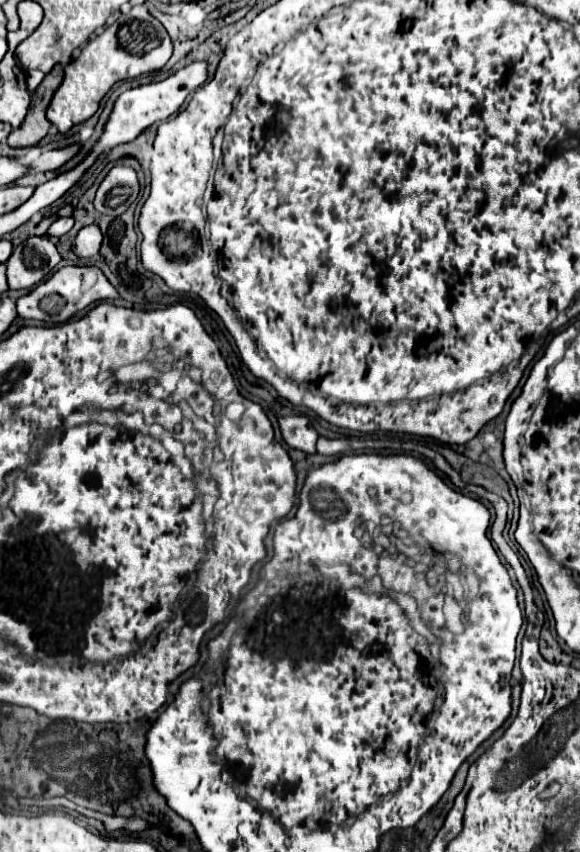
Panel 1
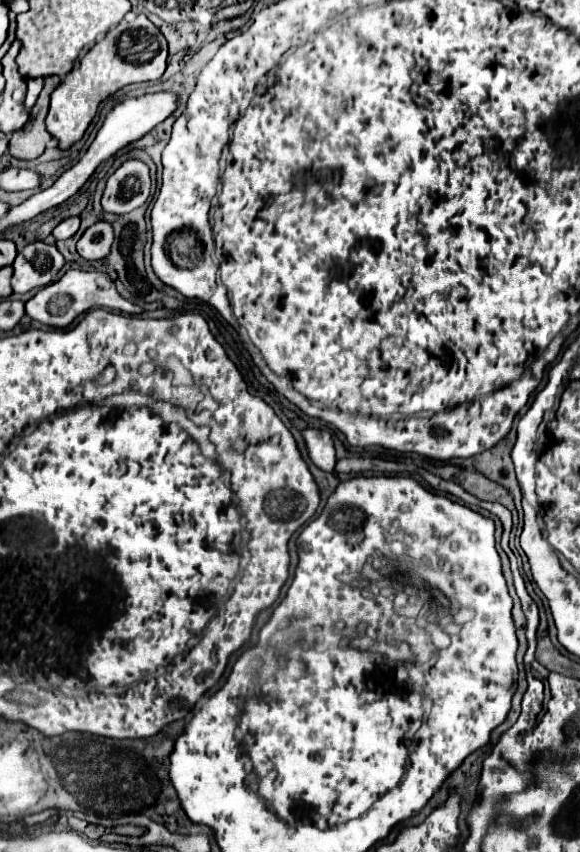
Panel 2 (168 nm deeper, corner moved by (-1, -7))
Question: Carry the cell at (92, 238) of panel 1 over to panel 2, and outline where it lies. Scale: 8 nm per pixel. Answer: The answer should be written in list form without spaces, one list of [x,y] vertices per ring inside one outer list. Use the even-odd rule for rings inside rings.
[[[97,221],[81,235],[81,239],[77,241],[77,251],[89,261],[103,259],[109,255],[113,239],[113,225],[109,221]]]

